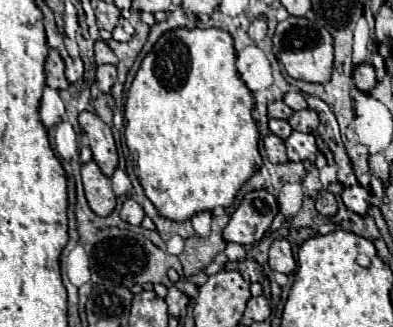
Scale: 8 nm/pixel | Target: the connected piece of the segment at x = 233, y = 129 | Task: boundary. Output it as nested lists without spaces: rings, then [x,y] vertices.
[[[176,29],[166,33],[164,37],[158,39],[158,43],[152,47],[152,51],[146,55],[146,59],[142,61],[132,87],[128,91],[128,99],[126,99],[124,107],[125,129],[124,137],[126,137],[126,145],[128,145],[128,157],[130,163],[134,167],[134,173],[146,193],[146,197],[154,203],[156,211],[160,217],[170,219],[170,221],[188,221],[192,215],[200,213],[200,211],[214,211],[216,207],[230,207],[240,191],[240,187],[262,167],[262,157],[258,153],[258,127],[252,119],[252,93],[250,89],[242,83],[238,71],[236,71],[236,53],[234,53],[234,41],[232,37],[222,31],[222,29]]]

